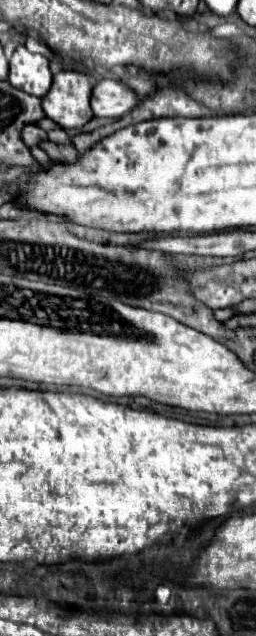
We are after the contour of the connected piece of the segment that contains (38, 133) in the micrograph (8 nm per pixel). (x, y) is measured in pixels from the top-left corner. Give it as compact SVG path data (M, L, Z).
M26 125L26 127L22 129L22 139L24 139L24 143L26 143L28 147L38 147L40 141L46 141L46 139L48 139L48 135L46 135L46 131L42 131L38 125Z

